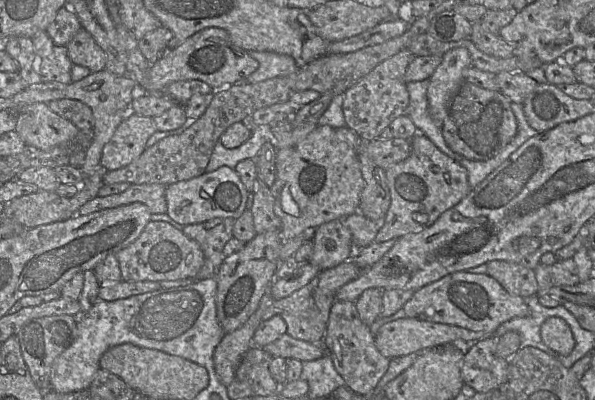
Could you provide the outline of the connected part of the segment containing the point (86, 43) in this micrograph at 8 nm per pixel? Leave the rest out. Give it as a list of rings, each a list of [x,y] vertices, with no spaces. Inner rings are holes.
[[[81,28],[67,44],[69,58],[75,65],[98,72],[106,68],[106,54],[93,36]]]

